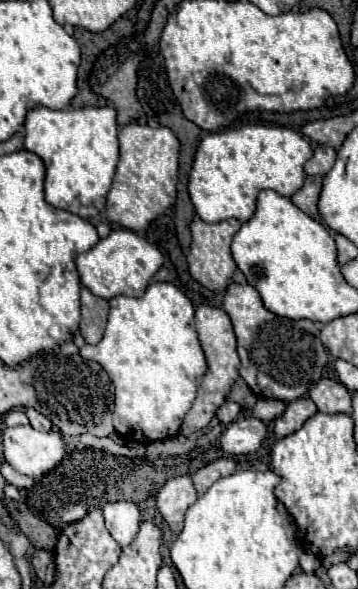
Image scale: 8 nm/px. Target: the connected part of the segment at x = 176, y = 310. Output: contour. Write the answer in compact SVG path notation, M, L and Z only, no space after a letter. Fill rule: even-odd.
M156 282L142 298L112 298L102 340L96 346L84 344L80 348L80 356L96 360L114 384L112 416L120 436L156 442L178 434L182 418L196 398L198 380L206 372L192 318L194 306L188 296L170 282Z

